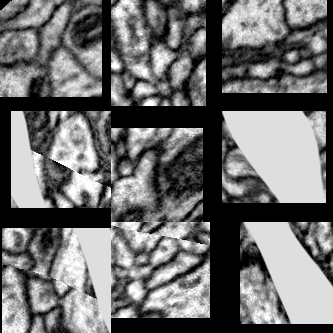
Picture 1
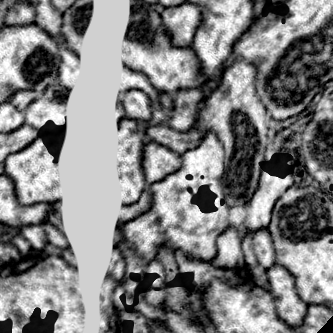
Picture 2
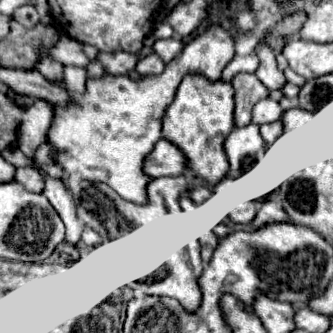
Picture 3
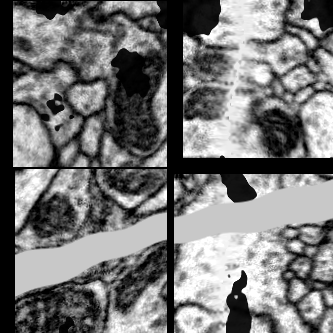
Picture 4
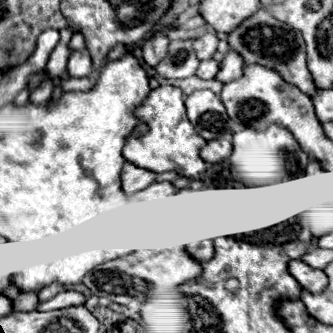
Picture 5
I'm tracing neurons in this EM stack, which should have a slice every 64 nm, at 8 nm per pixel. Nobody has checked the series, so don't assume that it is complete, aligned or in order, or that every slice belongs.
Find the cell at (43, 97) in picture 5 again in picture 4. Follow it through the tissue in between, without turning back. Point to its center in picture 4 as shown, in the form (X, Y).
(301, 267)

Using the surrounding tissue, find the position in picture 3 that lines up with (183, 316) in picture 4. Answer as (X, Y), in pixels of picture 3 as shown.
(148, 170)

